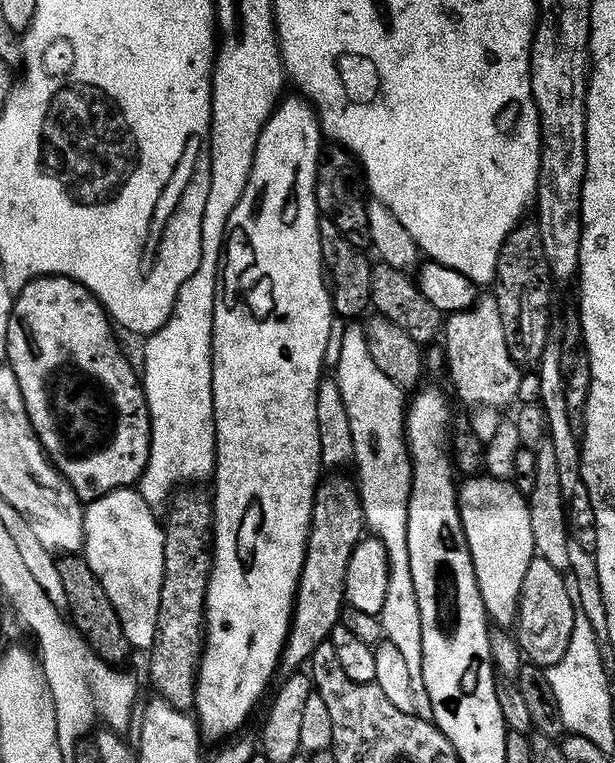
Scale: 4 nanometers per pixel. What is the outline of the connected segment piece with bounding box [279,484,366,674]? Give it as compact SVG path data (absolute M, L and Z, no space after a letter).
M328 484L317 491L316 500L312 504L312 525L308 527L308 545L296 587L296 601L292 604L292 625L284 643L284 651L280 654L279 667L283 671L285 668L285 673L295 673L299 664L307 665L317 646L325 643L331 637L334 626L341 623L340 611L346 608L344 579L347 563L350 562L352 549L361 541L365 528L364 511L360 509L360 497L353 485L351 488L348 484Z

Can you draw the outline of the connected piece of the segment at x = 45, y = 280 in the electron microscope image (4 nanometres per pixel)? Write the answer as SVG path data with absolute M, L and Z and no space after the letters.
M37 276L36 279L29 280L23 288L19 289L18 295L12 301L12 313L8 315L6 363L12 369L14 378L22 390L22 402L26 406L28 420L32 424L38 442L44 447L44 455L59 469L64 479L72 485L76 495L81 498L95 498L105 492L112 491L117 485L135 485L144 473L150 442L152 441L152 424L148 420L148 407L146 406L141 377L138 375L137 369L136 372L132 369L131 362L120 353L120 348L116 345L115 338L112 337L111 327L113 328L113 325L110 323L108 313L104 310L104 305L88 289L81 287L69 276Z

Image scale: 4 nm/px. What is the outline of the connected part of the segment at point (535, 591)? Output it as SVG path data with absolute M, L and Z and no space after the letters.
M533 556L526 570L526 578L522 578L522 590L516 607L516 623L514 639L520 645L521 653L533 660L533 665L548 669L566 654L566 646L570 646L570 634L574 630L574 618L578 615L573 593L567 579L563 580L561 571L550 566L541 556Z

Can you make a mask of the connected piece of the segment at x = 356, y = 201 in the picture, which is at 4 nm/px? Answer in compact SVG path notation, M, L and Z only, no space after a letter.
M328 142L320 149L316 163L316 211L327 223L333 224L350 242L350 246L361 250L369 247L368 223L366 222L366 192L362 187L362 172L358 161L347 148L335 142Z

